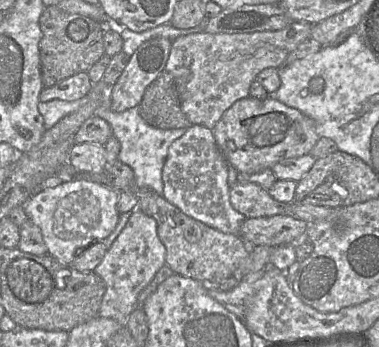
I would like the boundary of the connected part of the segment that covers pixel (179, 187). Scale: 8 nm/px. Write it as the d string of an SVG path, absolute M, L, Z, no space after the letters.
M192 124L168 149L162 170L163 196L186 215L223 233L240 235L246 217L230 202L228 168L212 129Z

